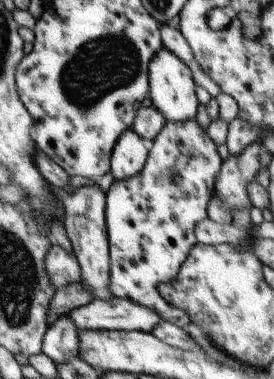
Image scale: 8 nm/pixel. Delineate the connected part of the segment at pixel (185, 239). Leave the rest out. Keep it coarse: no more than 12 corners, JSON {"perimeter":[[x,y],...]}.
{"perimeter":[[166,121],[106,191],[109,288],[184,328],[174,281],[224,160]]}

